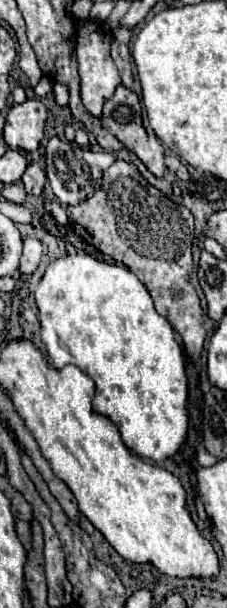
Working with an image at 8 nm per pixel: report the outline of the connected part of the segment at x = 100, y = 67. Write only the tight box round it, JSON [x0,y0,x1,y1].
[76,22,120,118]

